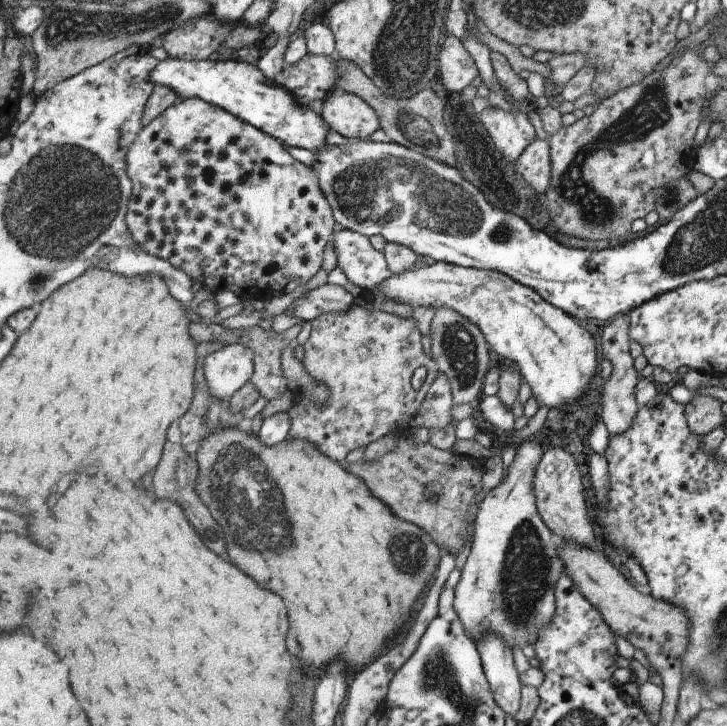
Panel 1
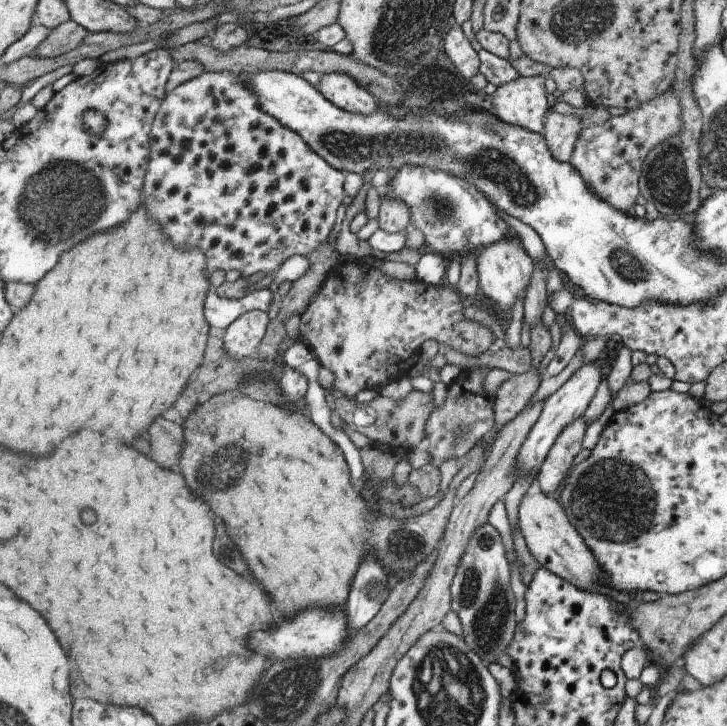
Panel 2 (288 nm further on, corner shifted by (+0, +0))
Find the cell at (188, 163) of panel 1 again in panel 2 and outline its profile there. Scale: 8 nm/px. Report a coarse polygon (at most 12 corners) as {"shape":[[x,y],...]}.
{"shape":[[231,72],[165,98],[145,208],[209,272],[273,276],[345,172]]}

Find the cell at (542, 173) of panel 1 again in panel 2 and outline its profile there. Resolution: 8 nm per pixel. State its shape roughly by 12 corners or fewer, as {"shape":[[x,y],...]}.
{"shape":[[549,112],[541,134],[553,160],[569,164],[581,118]]}

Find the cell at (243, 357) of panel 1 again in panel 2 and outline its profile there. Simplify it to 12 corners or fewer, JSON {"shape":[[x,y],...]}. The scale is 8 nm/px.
{"shape":[[261,310],[243,314],[225,332],[225,352],[255,358],[271,322]]}

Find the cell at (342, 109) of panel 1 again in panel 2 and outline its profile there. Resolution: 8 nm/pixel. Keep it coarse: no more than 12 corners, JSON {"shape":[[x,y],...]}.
{"shape":[[331,72],[317,86],[351,114],[375,114],[381,104],[351,76]]}

